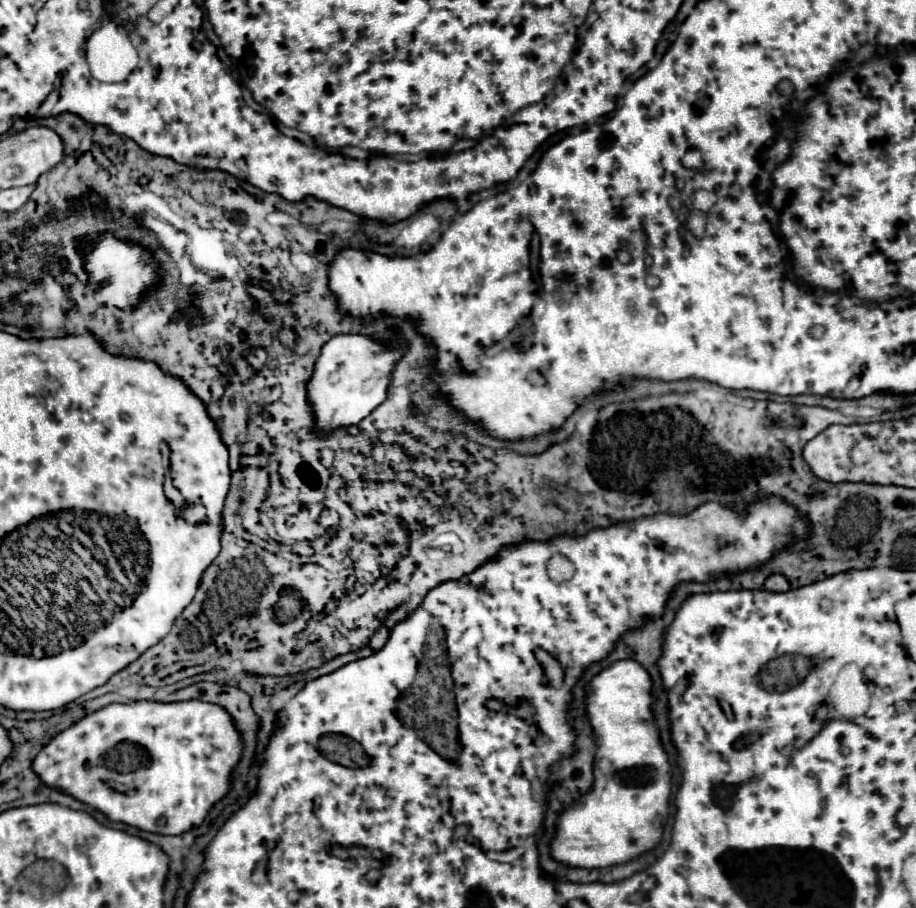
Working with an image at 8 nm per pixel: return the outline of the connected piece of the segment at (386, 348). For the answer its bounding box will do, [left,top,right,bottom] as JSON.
[307,336,405,436]

